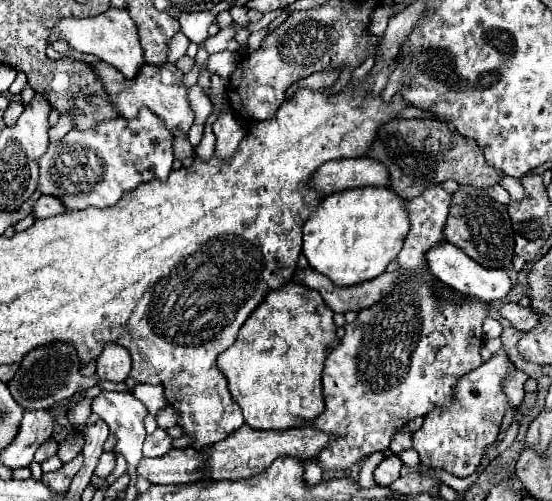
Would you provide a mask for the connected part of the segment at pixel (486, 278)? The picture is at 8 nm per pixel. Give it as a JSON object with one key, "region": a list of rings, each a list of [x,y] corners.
{"region":[[[443,242],[441,246],[435,246],[427,252],[427,266],[429,266],[431,274],[437,276],[437,280],[441,280],[443,284],[449,284],[449,288],[457,288],[457,292],[461,292],[463,296],[473,296],[473,298],[479,298],[487,304],[503,300],[511,290],[511,280],[505,270],[483,268],[449,242]]]}

